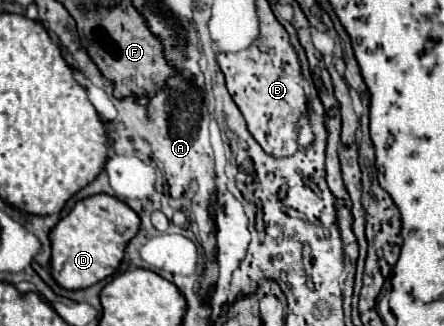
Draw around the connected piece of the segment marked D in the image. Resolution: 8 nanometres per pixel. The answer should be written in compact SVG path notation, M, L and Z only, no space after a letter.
M97 194L79 200L49 232L53 280L65 290L81 290L111 276L123 258L125 242L129 242L137 230L139 216L119 198Z

